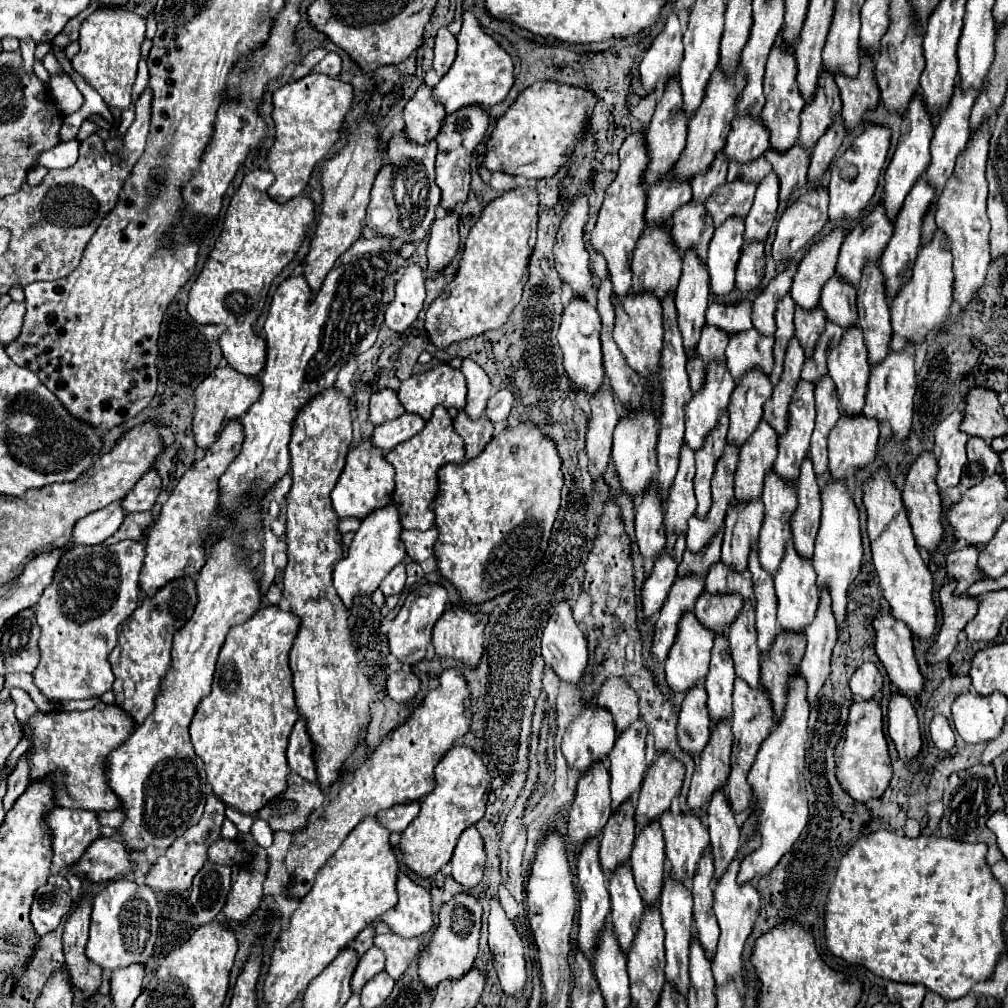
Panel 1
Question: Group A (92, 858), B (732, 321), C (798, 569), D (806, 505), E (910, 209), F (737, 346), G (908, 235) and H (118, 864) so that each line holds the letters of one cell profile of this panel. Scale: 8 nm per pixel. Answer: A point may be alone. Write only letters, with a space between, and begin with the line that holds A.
A H
B
C
D
E G
F

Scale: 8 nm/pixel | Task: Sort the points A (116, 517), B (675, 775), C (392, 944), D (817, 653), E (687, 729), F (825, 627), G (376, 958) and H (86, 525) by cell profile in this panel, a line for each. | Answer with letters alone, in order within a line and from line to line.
A H
B
C
D F
E
G

